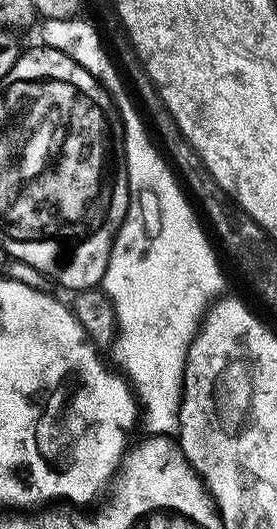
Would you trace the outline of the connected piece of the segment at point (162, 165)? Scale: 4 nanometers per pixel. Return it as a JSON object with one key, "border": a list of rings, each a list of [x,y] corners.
{"border":[[[77,16],[42,19],[40,24],[40,43],[67,54],[67,58],[94,76],[112,98],[120,127],[125,127],[123,159],[129,179],[129,205],[125,221],[113,240],[103,281],[103,291],[111,298],[117,315],[117,338],[111,345],[111,351],[121,363],[120,371],[131,381],[143,407],[143,424],[149,427],[148,431],[173,434],[178,431],[177,411],[181,409],[181,385],[185,379],[189,343],[197,335],[209,305],[222,295],[221,287],[225,284],[221,264],[217,261],[218,249],[198,209],[191,203],[178,173],[171,167],[162,149],[153,145],[125,89],[122,73],[110,67],[106,60],[98,44],[98,26],[91,20]]]}

